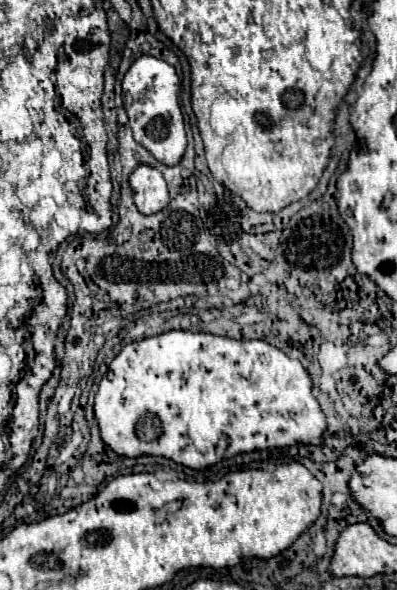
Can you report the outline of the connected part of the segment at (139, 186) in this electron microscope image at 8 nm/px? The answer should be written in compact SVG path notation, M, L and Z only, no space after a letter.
M138 166L130 176L130 186L134 190L134 202L142 214L162 212L170 202L166 180L152 166Z

